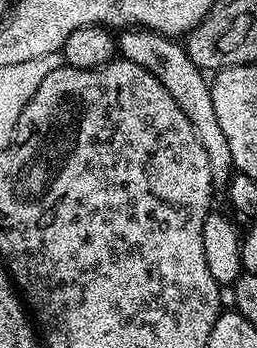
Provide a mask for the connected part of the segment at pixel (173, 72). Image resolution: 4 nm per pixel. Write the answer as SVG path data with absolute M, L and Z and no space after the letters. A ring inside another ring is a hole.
M142 27L123 29L117 35L117 51L124 59L132 59L141 69L153 73L165 89L169 89L169 97L181 105L181 113L189 117L189 125L193 125L193 133L197 141L201 141L201 149L209 157L209 173L215 185L226 184L233 174L233 164L229 153L229 141L225 141L225 133L221 133L221 125L217 125L217 113L213 109L213 97L208 76L200 67L193 65L187 56L187 48L172 36L162 35L156 31L148 31Z

